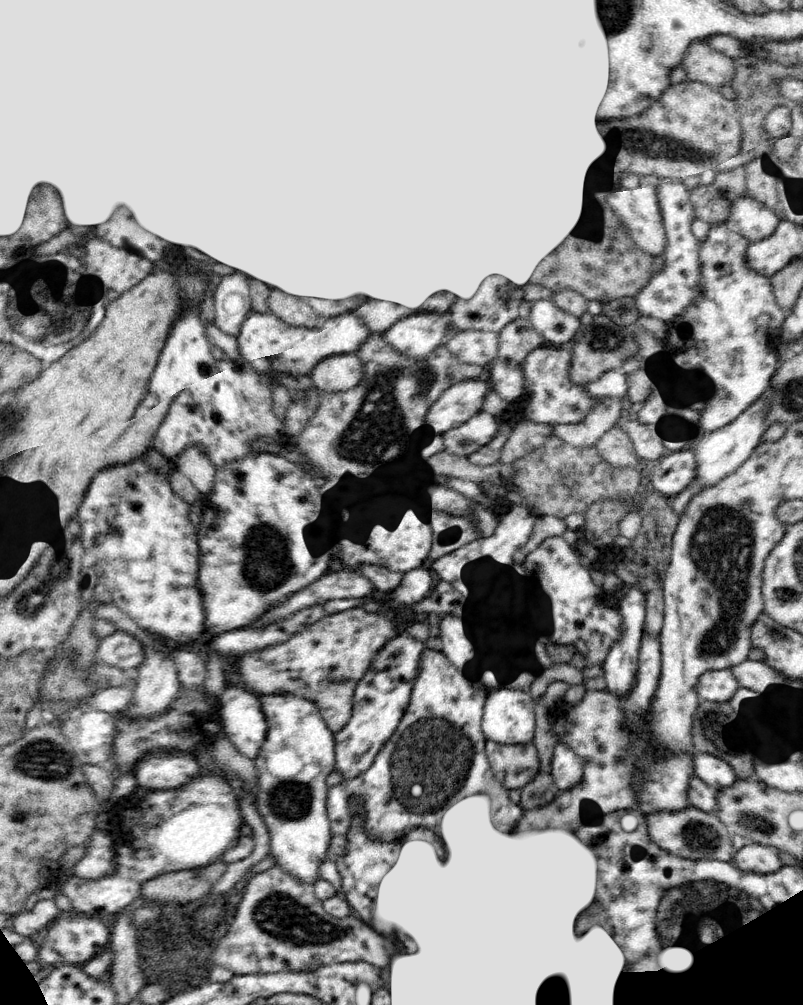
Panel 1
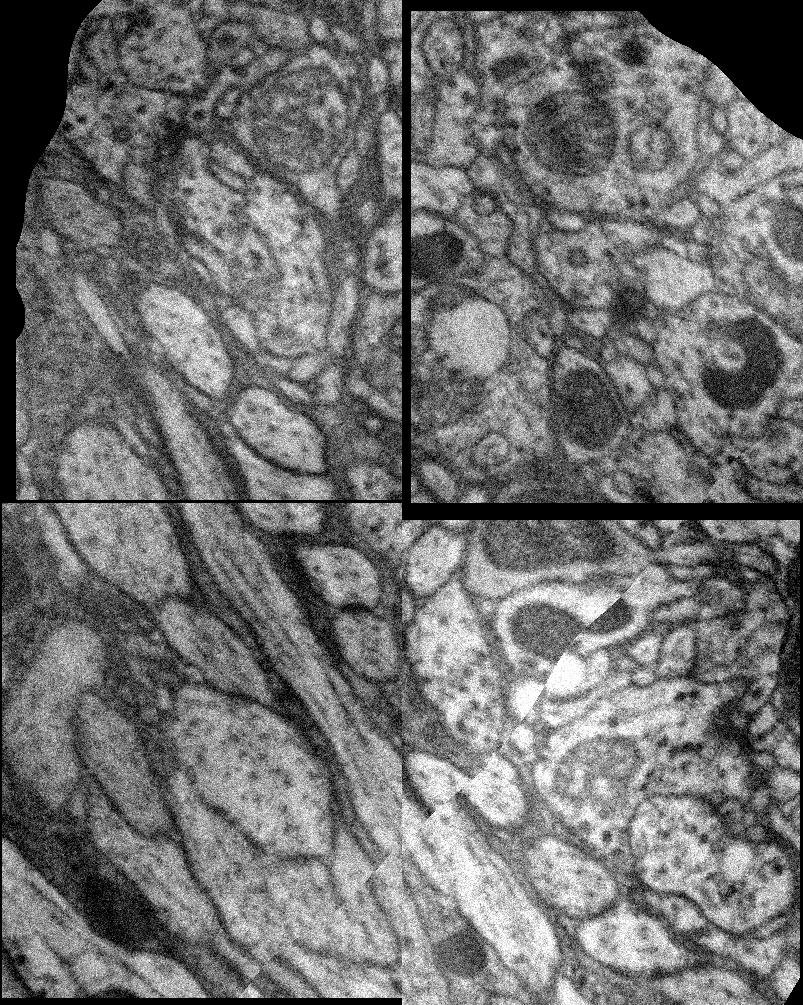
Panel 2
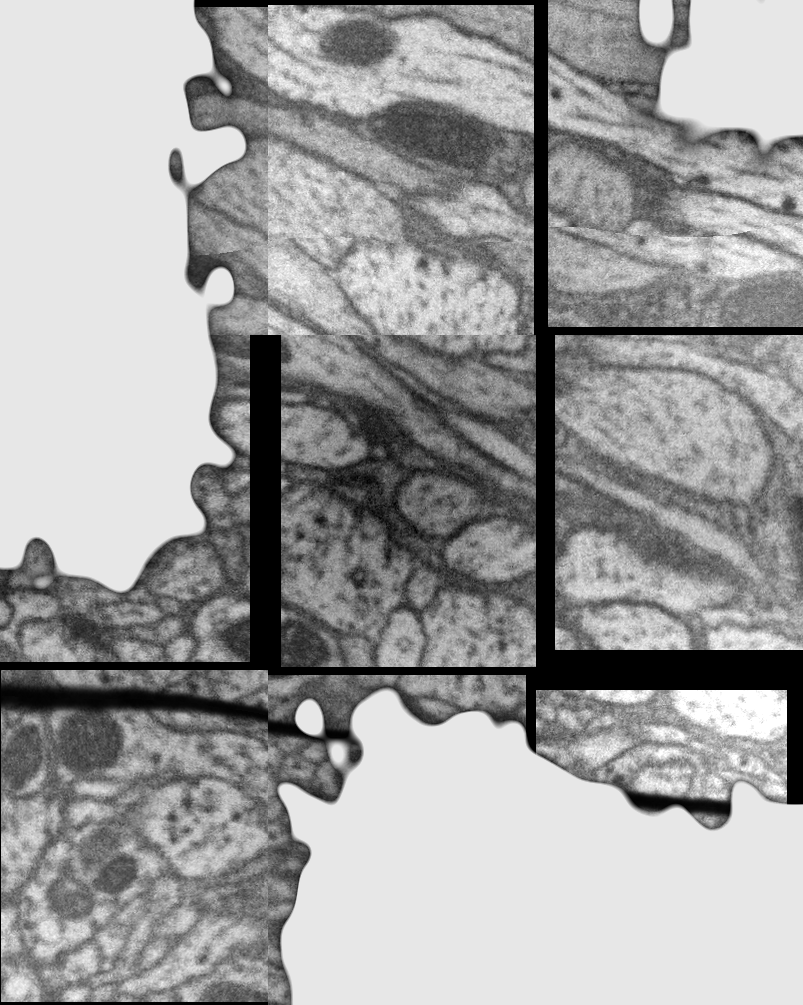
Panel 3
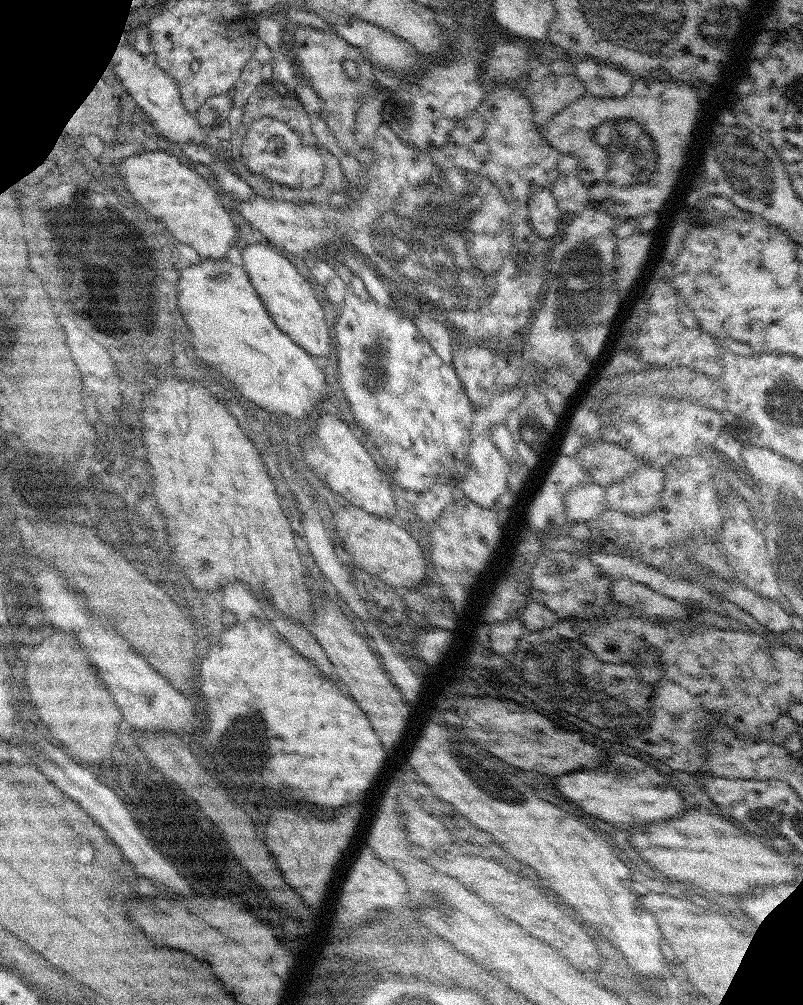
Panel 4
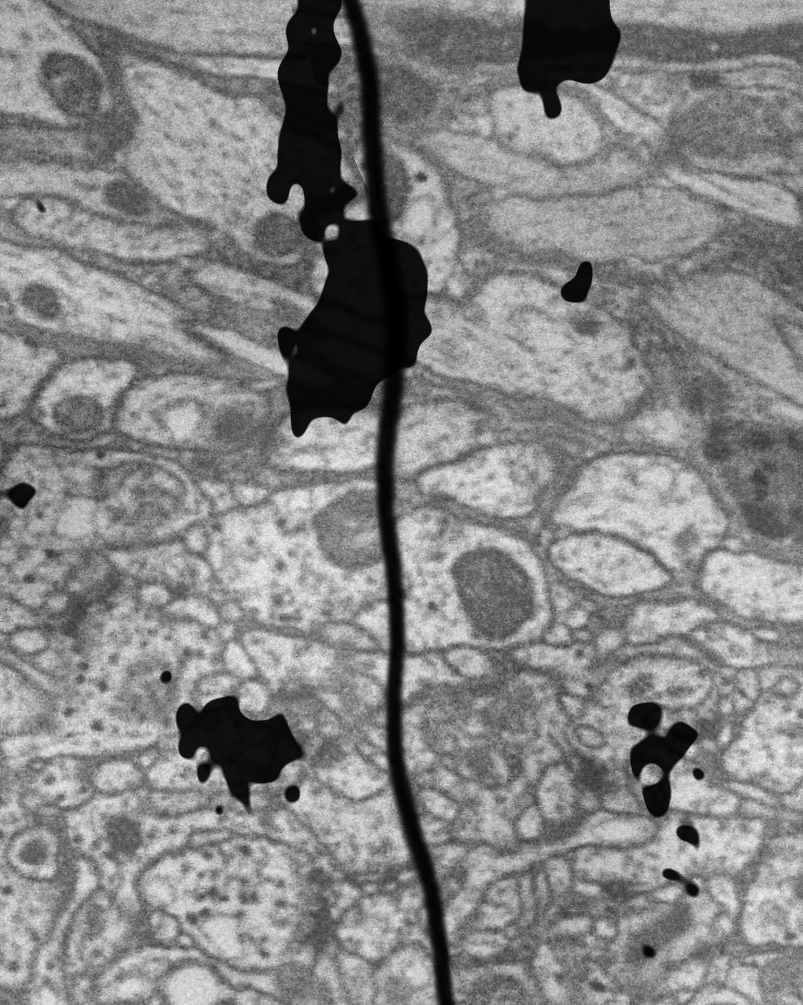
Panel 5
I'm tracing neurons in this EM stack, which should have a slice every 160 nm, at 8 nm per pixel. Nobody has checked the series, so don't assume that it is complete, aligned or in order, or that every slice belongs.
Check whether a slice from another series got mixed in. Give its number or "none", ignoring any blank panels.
1

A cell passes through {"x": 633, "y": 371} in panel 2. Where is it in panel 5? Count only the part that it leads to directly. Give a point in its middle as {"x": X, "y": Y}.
{"x": 366, "y": 836}

